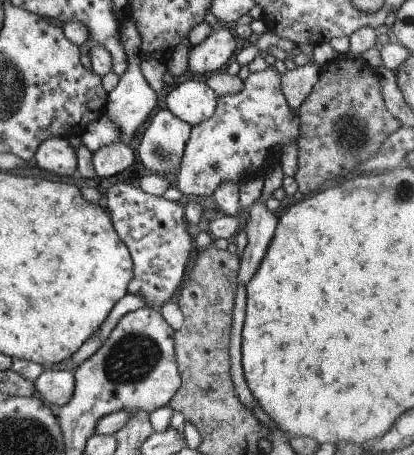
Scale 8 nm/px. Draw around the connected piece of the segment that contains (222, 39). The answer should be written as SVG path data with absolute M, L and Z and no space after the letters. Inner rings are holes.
M220 25L217 30L199 44L188 49L188 69L191 74L211 74L231 58L235 52L234 33L228 26Z

